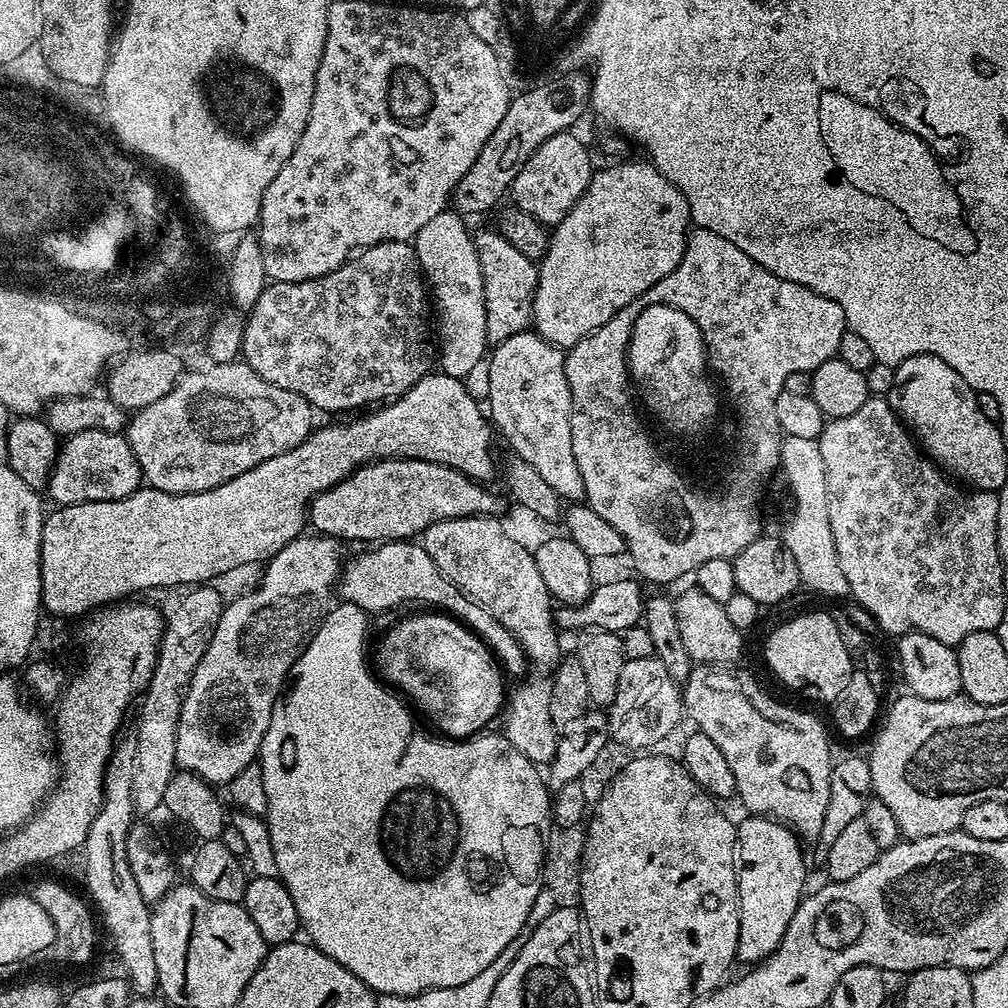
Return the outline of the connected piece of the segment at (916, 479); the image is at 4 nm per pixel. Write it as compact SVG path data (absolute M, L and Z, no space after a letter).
M869 395L868 401L854 414L846 418L828 420L819 438L822 450L822 462L826 466L826 502L830 518L830 534L834 534L834 546L831 551L846 574L846 582L851 599L861 604L877 619L879 631L889 632L892 638L904 636L907 632L921 632L938 642L958 646L970 634L979 632L996 632L1002 618L1006 615L1004 608L1004 572L1006 566L1000 557L998 546L998 506L1000 497L995 492L969 490L955 479L949 478L917 445L907 428L900 422L895 410L890 407L883 396Z

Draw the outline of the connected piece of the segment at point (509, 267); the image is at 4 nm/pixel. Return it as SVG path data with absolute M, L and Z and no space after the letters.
M498 230L476 232L474 239L484 279L486 334L489 345L495 346L529 327L538 282L538 264L526 258L526 254L521 254L515 246L510 246Z

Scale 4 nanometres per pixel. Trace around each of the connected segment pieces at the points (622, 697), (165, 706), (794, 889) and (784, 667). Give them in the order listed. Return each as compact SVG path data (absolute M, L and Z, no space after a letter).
M655 656L650 658L634 658L625 660L622 666L622 674L618 674L618 694L614 694L614 702L608 717L608 731L611 739L616 740L624 748L640 748L636 750L652 750L655 744L660 744L682 720L682 688L674 678L666 671L666 666Z
M199 585L189 592L167 615L159 654L156 656L154 674L151 675L147 690L139 701L140 722L136 728L136 770L134 772L134 806L141 817L148 818L152 812L163 807L166 788L172 781L178 765L177 732L178 718L181 717L184 692L190 678L197 669L213 637L224 609L221 594L213 585Z
M745 815L744 821L736 824L736 885L738 886L738 902L740 903L740 925L738 926L738 946L736 955L742 961L763 962L775 952L782 942L786 930L790 926L790 918L794 918L794 910L798 910L805 895L804 879L808 876L808 868L804 865L804 852L800 849L801 837L786 824L766 816Z
M804 612L780 624L764 644L764 660L768 668L788 688L813 688L821 692L828 702L846 690L854 671L854 662L842 642L836 617L828 612Z

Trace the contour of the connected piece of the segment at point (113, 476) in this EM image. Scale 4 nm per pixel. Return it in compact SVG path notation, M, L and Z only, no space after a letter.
M82 430L61 443L46 492L56 499L57 505L63 506L82 502L121 500L134 494L141 487L142 477L138 458L134 458L134 450L130 450L127 439L121 433Z

